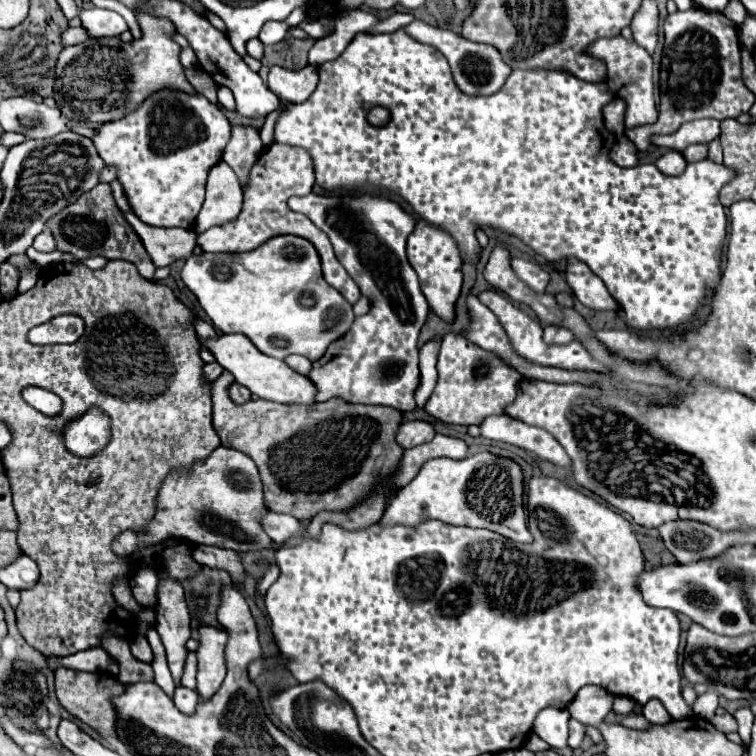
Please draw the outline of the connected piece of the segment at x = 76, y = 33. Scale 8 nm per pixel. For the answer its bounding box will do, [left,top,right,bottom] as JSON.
[61,27,87,47]

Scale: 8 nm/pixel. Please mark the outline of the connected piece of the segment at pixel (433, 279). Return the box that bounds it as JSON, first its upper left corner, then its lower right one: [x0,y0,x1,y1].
[407,221,463,323]

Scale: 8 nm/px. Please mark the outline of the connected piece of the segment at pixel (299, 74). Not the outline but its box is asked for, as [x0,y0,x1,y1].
[269,65,319,103]

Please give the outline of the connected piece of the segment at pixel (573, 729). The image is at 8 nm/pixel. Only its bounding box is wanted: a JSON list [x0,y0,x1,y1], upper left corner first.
[569,719,585,749]

